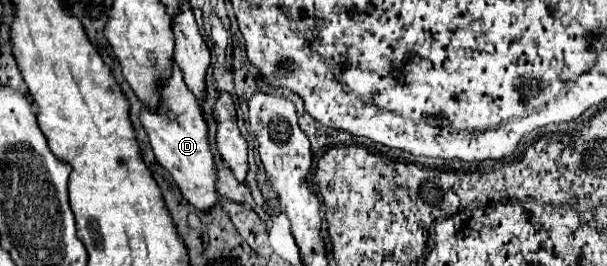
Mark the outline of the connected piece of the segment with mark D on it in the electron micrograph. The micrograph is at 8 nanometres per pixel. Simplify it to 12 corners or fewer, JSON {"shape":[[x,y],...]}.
{"shape":[[174,67],[140,113],[156,161],[200,211],[218,203],[208,125]]}

